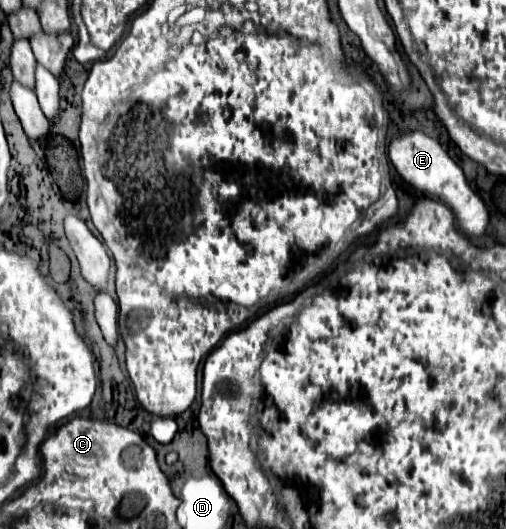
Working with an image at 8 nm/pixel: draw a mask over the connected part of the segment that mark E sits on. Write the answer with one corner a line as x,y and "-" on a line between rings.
420,131
400,135
390,145
390,161
408,185
446,203
454,211
454,217
456,217
462,233
466,233
468,237
484,237
486,235
490,217
488,217
488,211
486,211
482,199
470,189
462,169
448,157
448,153
440,147
438,141
434,141
432,137
428,137

